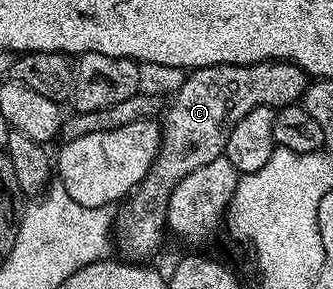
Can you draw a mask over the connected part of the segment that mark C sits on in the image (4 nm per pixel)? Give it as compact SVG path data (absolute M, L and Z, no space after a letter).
M259 61L253 65L215 65L193 69L185 76L182 87L167 102L162 113L160 130L160 150L150 167L150 171L142 179L142 183L132 190L130 196L119 206L114 217L114 245L120 249L125 258L132 263L144 263L160 249L164 241L164 233L168 229L168 200L174 187L190 171L198 171L198 167L206 167L206 163L214 163L214 159L224 156L226 139L238 123L238 119L250 115L254 107L270 107L282 109L286 105L297 104L308 89L310 78L304 70L299 69L290 61Z

